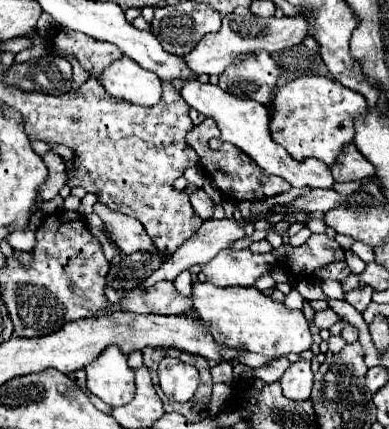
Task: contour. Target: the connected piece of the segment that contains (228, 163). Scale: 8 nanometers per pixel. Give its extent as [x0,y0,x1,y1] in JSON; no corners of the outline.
[187,118,291,202]

